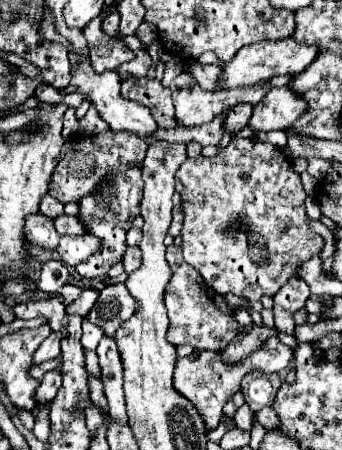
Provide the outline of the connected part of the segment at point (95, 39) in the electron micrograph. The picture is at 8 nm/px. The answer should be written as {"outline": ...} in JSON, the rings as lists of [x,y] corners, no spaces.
{"outline":[[[94,18],[94,22],[90,22],[82,32],[88,40],[90,62],[98,74],[118,70],[118,66],[134,58],[134,52],[120,38],[112,38],[102,32],[100,18]]]}

